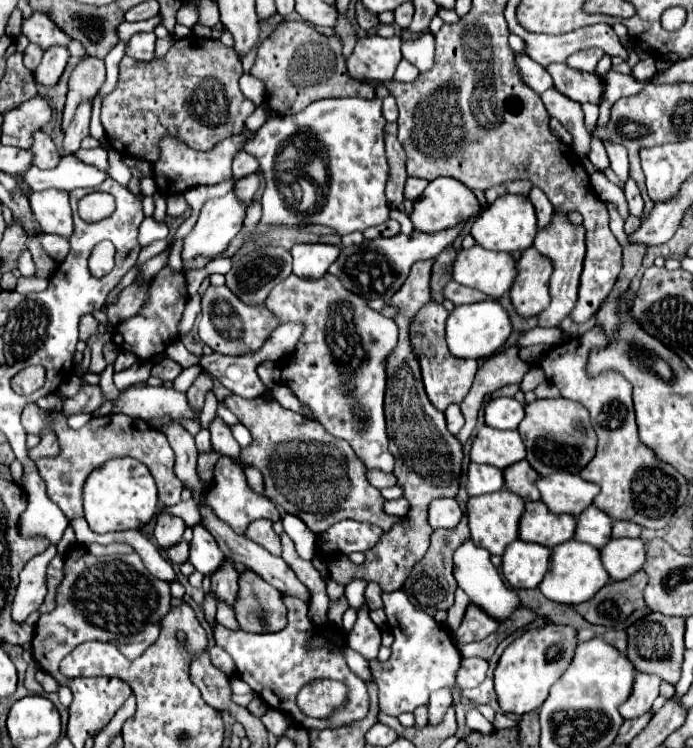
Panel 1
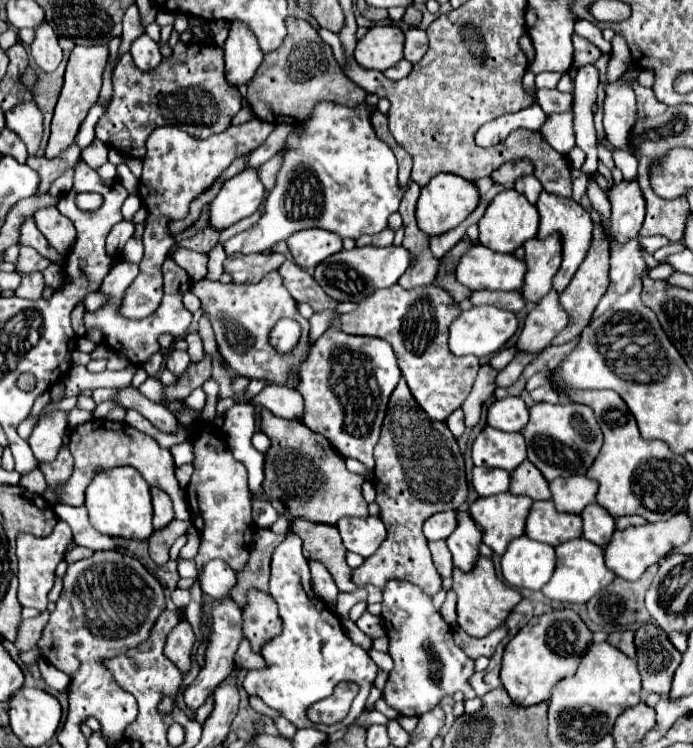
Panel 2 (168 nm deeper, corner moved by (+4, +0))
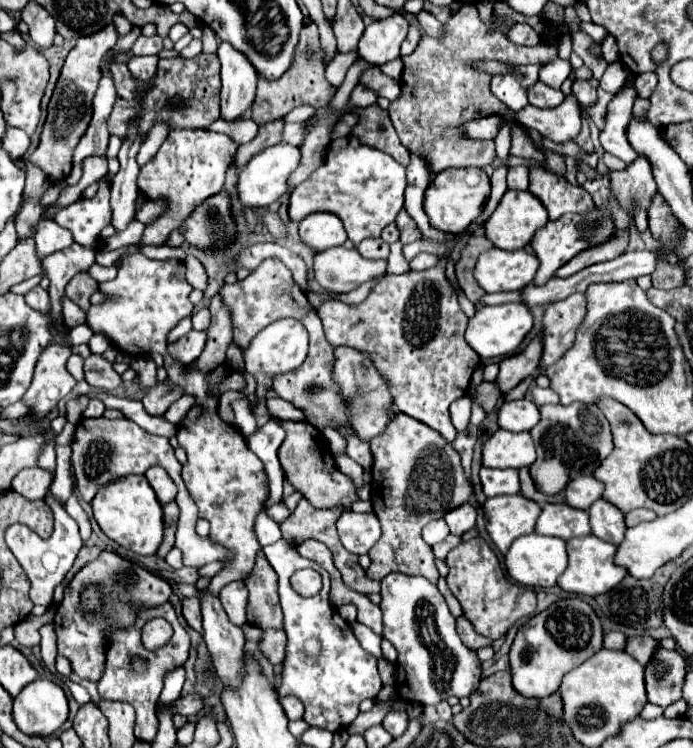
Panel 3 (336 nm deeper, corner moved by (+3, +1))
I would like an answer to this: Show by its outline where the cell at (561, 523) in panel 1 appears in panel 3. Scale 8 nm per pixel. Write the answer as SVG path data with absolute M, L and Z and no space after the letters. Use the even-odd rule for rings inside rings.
M545 504L535 532L543 536L557 536L561 540L587 536L591 534L589 514L585 510L571 508L569 504Z

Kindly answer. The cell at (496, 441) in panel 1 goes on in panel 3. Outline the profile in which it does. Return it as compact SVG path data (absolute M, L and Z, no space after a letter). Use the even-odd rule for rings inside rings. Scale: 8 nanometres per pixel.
M497 430L482 447L482 465L487 468L529 468L533 462L535 462L537 454L535 454L535 444L533 444L533 438L529 432L521 432L521 434L515 434L515 432L509 432L509 430Z

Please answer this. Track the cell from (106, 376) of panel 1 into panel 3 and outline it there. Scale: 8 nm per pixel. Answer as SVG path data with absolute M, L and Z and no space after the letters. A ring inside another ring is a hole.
M91 400L91 402L87 404L87 408L83 410L83 418L99 418L99 416L103 416L103 412L105 412L103 402Z

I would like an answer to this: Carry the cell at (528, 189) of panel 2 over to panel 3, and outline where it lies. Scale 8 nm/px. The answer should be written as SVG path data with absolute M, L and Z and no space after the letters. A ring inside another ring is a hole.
M513 166L507 172L507 186L513 190L527 190L529 186L529 174L527 166Z

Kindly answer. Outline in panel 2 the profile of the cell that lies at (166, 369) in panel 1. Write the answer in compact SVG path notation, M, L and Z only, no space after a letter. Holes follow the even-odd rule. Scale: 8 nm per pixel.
M174 349L168 357L166 357L166 369L170 373L174 373L176 377L184 375L184 371L188 369L188 353L186 351L180 351L180 349Z

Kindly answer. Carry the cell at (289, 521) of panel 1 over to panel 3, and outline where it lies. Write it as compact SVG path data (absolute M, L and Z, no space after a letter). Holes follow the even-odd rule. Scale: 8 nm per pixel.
M279 540L263 548L269 564L279 576L279 596L285 614L285 632L289 636L287 658L283 664L283 684L277 690L279 696L295 696L305 706L305 722L329 732L347 728L359 714L359 704L365 698L375 698L381 690L381 678L377 672L377 658L359 646L359 640L351 632L349 624L341 620L329 602L329 574L315 562L297 554L297 550ZM313 568L323 576L323 588L317 596L303 598L293 592L289 578L301 570Z

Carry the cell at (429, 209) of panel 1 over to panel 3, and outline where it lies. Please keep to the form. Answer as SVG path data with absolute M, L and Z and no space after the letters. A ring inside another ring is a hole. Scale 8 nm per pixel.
M447 168L441 170L433 184L429 184L425 192L425 212L433 228L443 232L461 234L469 228L469 224L483 212L483 206L489 198L491 182L489 176L481 168Z

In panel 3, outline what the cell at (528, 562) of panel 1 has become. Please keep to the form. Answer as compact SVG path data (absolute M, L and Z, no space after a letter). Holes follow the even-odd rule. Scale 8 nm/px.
M527 534L517 538L509 552L505 554L505 566L507 572L513 580L517 580L523 586L529 588L551 588L557 584L557 578L565 572L567 568L567 550L565 550L565 540L561 538L551 538L551 536L541 536L541 534Z

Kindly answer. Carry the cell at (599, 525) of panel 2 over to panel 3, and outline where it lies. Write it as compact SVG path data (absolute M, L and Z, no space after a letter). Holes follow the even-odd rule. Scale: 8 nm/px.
M601 498L589 508L589 516L591 516L591 530L597 538L607 540L611 544L623 542L627 526L623 512L615 504Z

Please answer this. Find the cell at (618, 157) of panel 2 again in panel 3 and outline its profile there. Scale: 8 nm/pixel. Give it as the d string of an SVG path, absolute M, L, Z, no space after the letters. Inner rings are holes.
M621 86L619 92L613 96L613 100L607 106L605 116L605 128L599 132L601 146L611 152L613 156L621 158L625 164L631 164L633 158L637 158L637 152L631 148L627 140L627 126L631 122L631 108L637 98L637 92L633 92L633 86Z

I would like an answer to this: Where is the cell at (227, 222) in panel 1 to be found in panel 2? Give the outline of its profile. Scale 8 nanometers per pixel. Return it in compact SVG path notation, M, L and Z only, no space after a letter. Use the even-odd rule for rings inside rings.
M254 169L242 171L236 177L228 179L218 195L210 201L208 225L214 231L224 231L230 225L238 223L244 217L250 217L258 211L264 199L264 187Z

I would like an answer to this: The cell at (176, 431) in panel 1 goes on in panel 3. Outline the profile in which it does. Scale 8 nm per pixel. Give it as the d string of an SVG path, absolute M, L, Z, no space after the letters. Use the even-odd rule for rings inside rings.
M91 354L85 360L85 380L93 390L105 390L105 392L111 392L123 384L121 376L113 370L113 364L99 354Z

